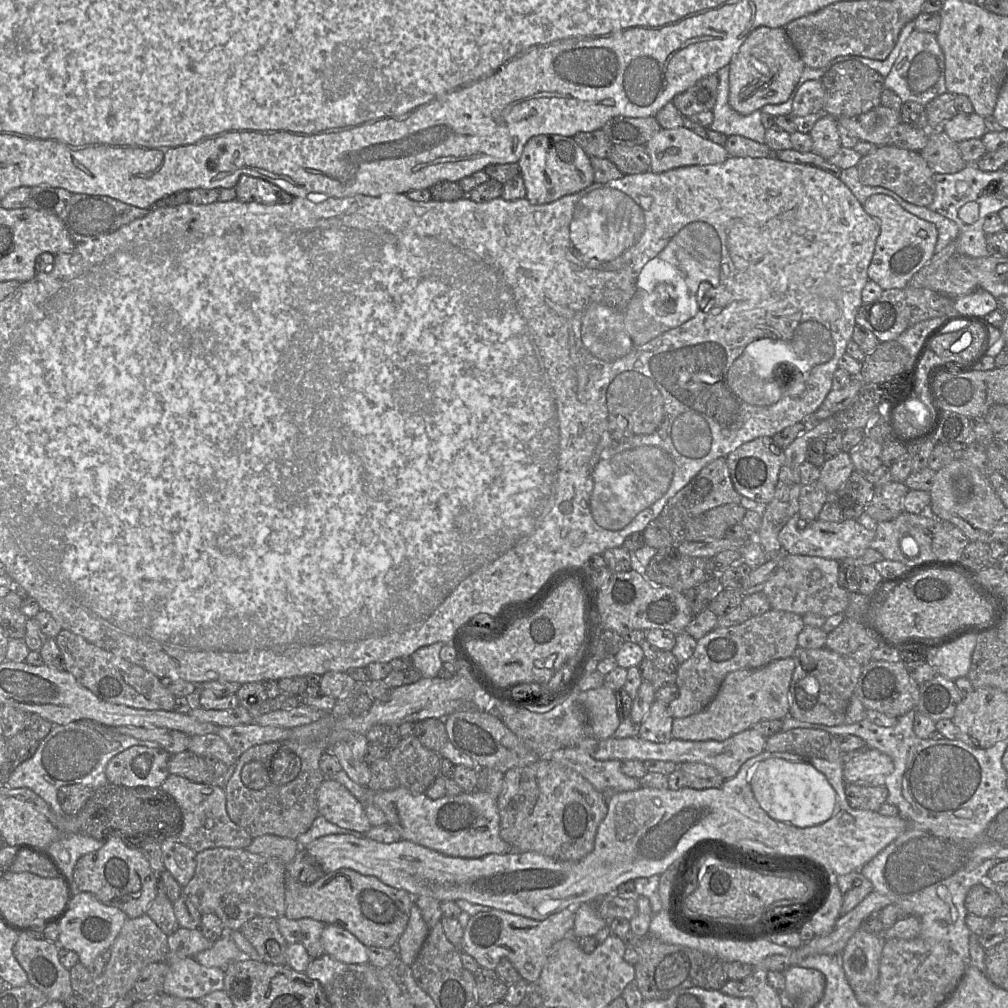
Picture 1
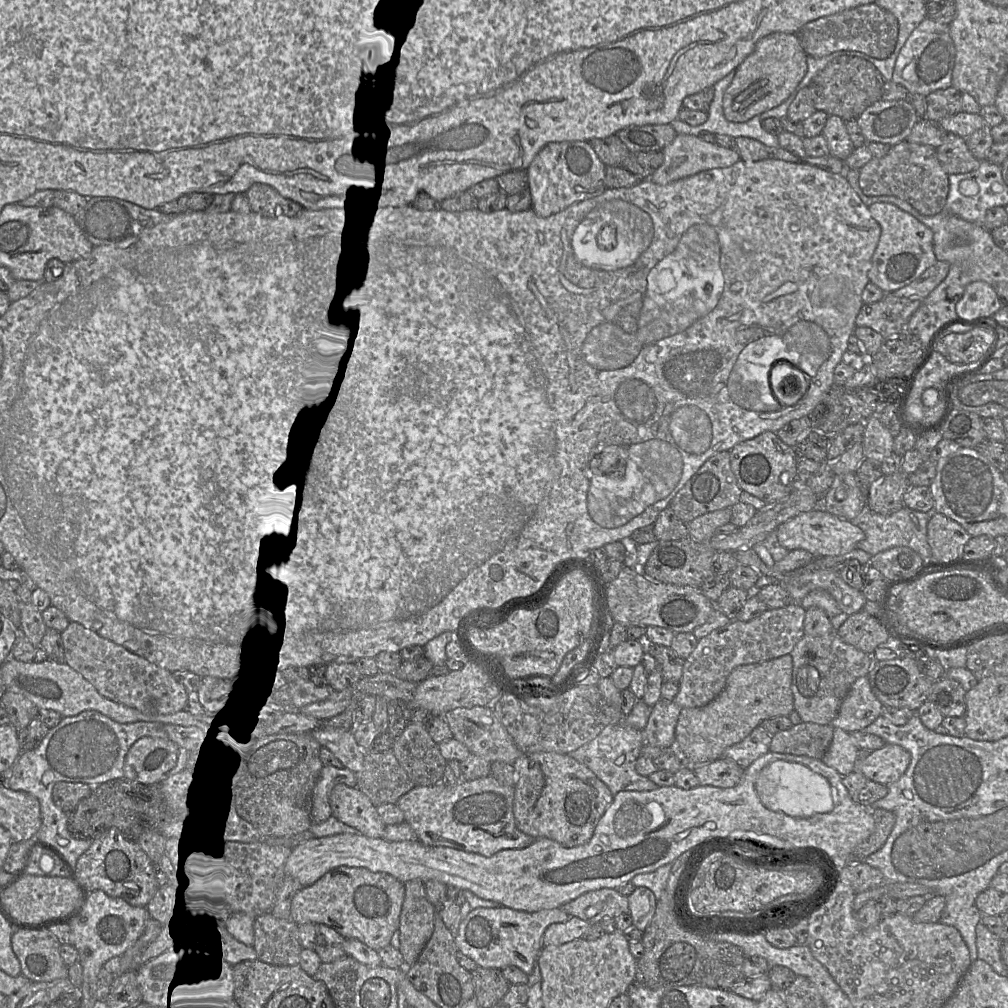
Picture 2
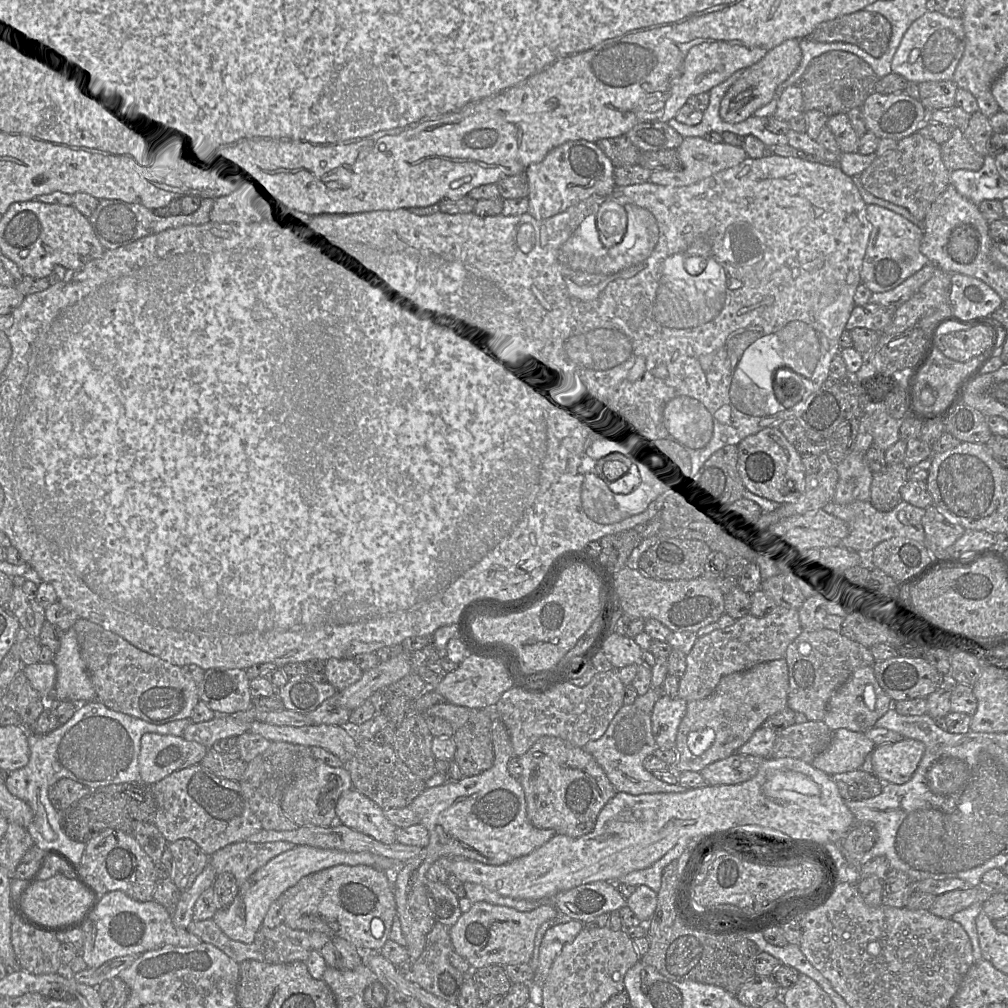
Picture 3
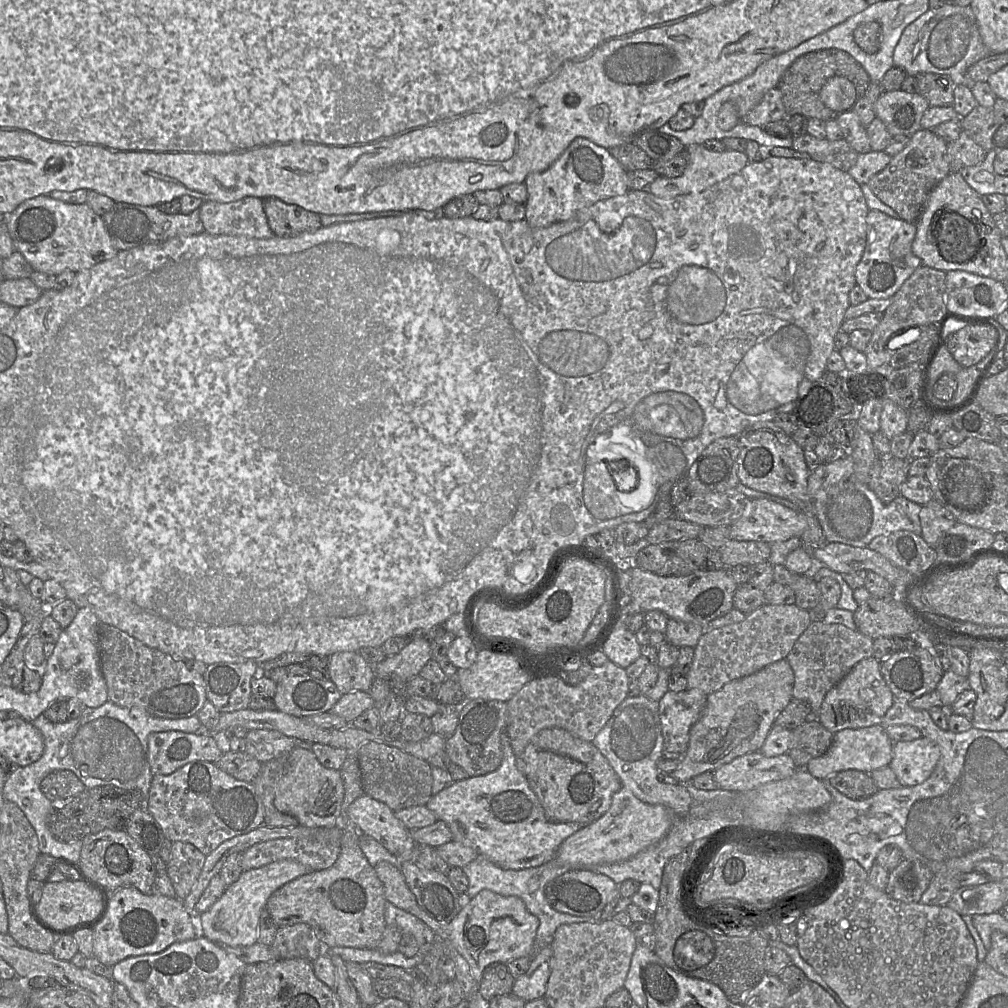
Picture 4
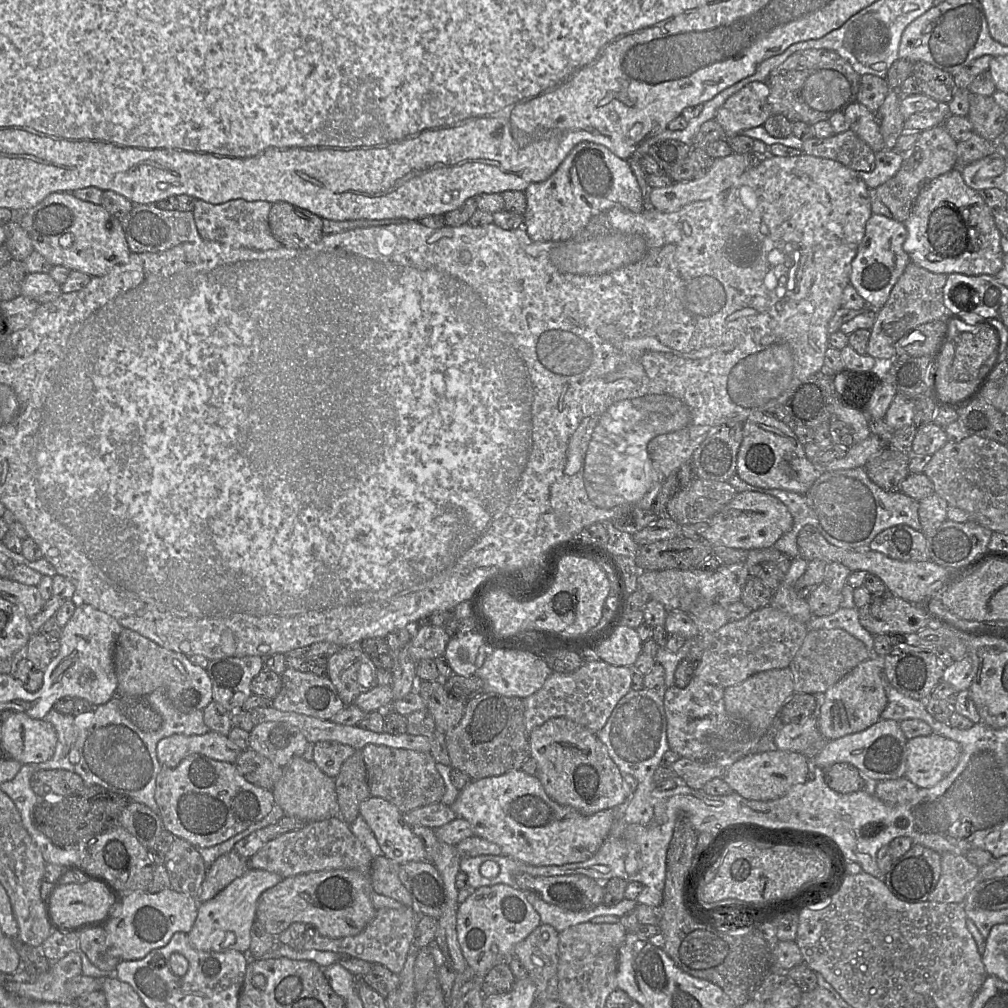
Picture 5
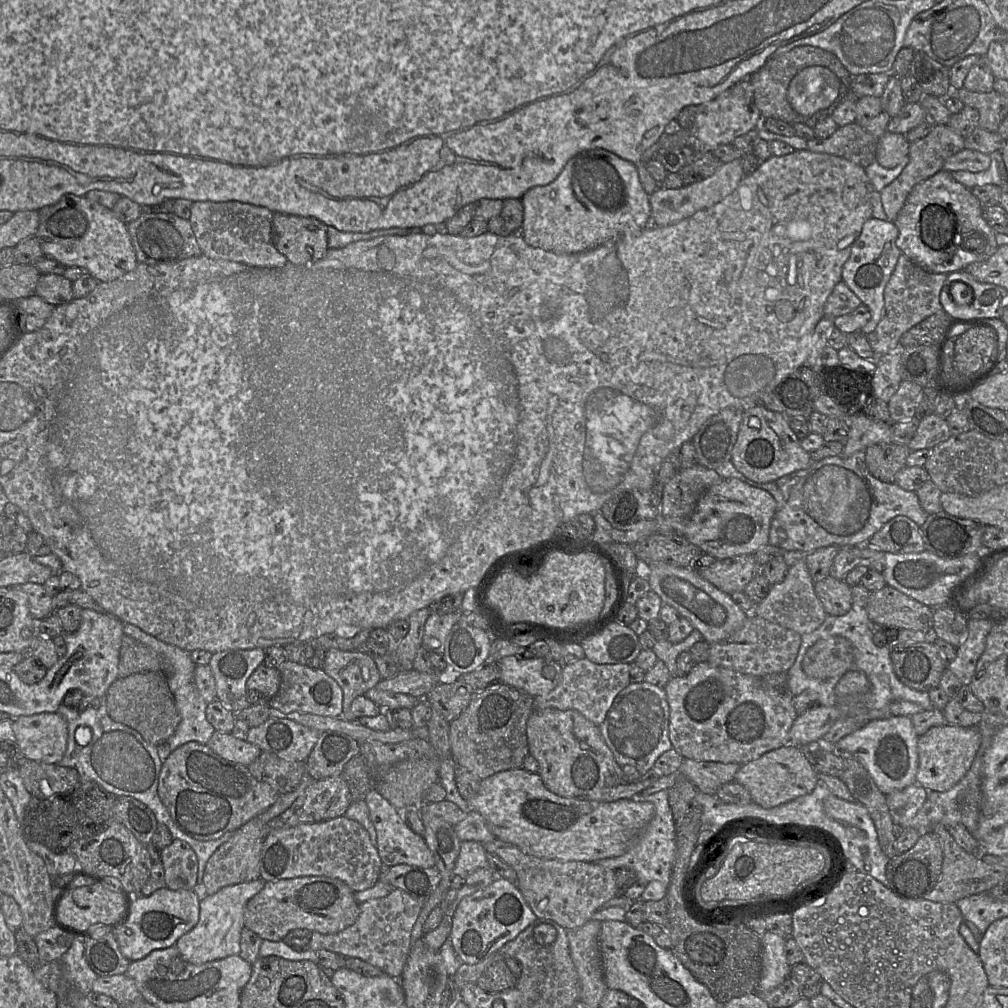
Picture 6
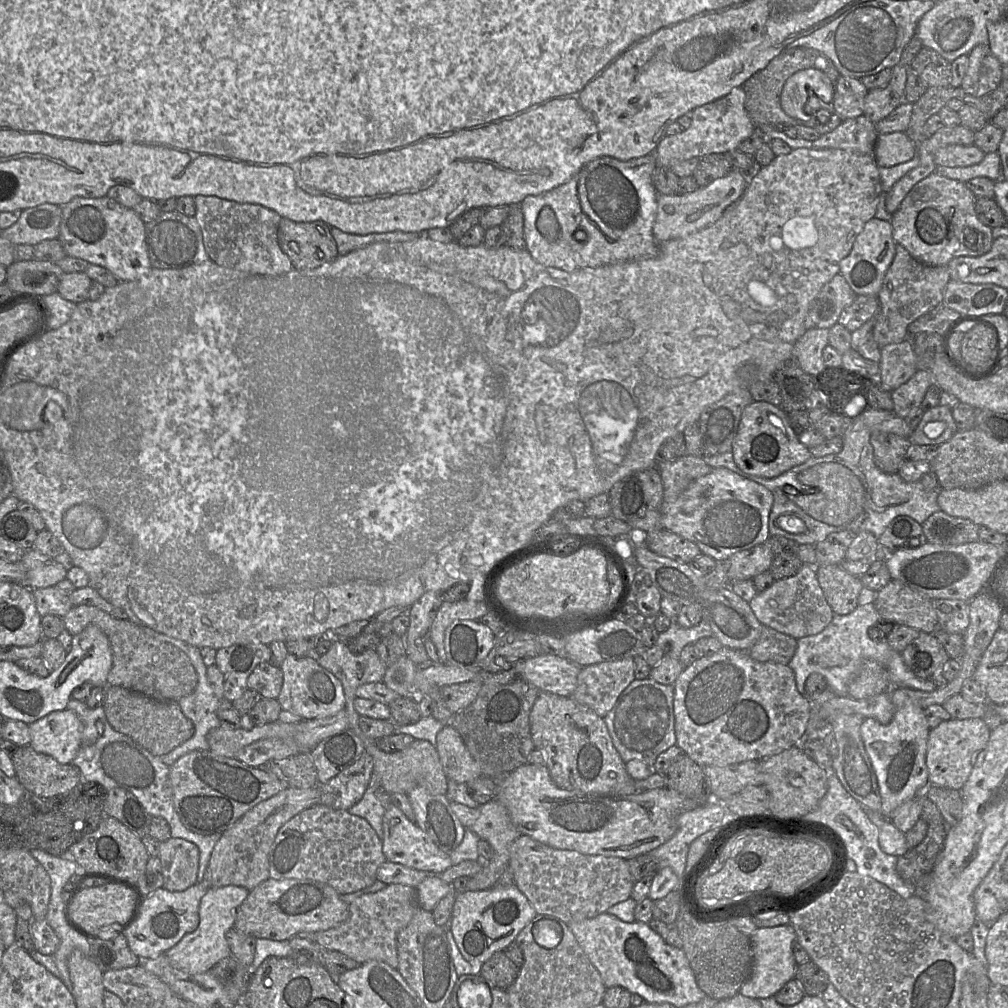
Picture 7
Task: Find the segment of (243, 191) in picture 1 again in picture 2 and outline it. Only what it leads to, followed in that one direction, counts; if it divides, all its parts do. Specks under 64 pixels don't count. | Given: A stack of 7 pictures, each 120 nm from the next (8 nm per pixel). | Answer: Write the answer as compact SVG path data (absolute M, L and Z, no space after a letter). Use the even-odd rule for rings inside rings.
M253 184L245 194L251 211L256 214L267 217L291 217L302 211L300 204L282 196L267 184Z

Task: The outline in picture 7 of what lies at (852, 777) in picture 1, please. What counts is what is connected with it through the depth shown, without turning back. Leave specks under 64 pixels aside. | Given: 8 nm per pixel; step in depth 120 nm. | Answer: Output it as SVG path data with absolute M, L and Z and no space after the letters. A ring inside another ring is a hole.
M950 718L931 729L926 751L929 785L961 790L973 769L976 756L987 745L990 732L982 718Z

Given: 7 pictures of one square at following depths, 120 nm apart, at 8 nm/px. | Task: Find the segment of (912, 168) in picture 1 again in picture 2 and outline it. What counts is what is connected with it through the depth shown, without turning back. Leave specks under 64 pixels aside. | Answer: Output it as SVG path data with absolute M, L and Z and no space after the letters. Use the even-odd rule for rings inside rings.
M906 140L892 146L884 157L873 157L862 166L859 169L859 186L867 196L892 195L904 200L925 216L940 213L949 193L948 174L939 162L936 148Z

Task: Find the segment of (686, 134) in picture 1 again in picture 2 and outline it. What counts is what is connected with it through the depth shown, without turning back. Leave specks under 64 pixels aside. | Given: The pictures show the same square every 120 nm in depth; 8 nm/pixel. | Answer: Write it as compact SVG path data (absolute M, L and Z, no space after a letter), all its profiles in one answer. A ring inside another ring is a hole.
M677 134L663 150L664 161L648 178L667 185L714 168L730 167L740 160L735 149L703 141L699 136Z

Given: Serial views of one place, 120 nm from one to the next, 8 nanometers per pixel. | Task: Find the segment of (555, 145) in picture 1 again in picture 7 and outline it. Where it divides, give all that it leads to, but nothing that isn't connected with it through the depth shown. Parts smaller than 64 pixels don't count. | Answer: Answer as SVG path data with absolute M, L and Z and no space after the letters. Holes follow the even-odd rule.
M653 153L630 160L603 156L585 164L566 183L539 195L526 196L519 204L524 218L525 249L536 262L566 272L656 257L659 243L653 235L658 211L658 193L652 181L655 167ZM545 206L555 212L562 228L557 243L548 243L536 226L538 214Z

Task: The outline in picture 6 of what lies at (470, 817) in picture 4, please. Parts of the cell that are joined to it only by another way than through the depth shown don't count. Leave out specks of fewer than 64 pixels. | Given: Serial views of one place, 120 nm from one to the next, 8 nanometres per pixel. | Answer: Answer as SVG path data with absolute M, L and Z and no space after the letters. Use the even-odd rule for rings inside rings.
M524 768L502 771L481 780L477 795L466 801L470 805L470 810L482 815L496 839L517 846L524 854L561 862L597 862L623 855L632 839L655 814L653 803L639 799L600 802L560 797L544 786L539 774L528 772Z

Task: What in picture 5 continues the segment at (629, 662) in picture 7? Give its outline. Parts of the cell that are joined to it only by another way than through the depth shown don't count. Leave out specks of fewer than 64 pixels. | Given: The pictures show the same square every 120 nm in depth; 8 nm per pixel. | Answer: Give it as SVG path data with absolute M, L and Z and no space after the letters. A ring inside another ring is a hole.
M601 659L584 662L573 673L552 672L543 686L524 701L524 724L527 733L541 726L551 718L565 717L598 733L606 724L612 711L631 690L631 668L627 666L613 666Z

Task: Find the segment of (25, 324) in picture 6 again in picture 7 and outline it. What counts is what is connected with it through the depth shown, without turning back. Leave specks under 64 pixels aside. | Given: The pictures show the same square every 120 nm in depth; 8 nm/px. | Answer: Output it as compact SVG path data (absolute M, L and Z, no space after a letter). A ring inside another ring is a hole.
M58 292L37 296L41 311L40 332L56 329L66 323L72 315L76 304L63 298Z

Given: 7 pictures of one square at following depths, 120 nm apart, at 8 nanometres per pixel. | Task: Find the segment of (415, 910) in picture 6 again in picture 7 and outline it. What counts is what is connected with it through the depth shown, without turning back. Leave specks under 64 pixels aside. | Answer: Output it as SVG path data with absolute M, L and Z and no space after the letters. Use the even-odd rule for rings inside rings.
M402 884L387 885L378 892L363 894L352 901L348 918L334 928L315 933L315 943L338 951L358 964L378 960L397 969L397 935L408 925L417 907L414 888Z

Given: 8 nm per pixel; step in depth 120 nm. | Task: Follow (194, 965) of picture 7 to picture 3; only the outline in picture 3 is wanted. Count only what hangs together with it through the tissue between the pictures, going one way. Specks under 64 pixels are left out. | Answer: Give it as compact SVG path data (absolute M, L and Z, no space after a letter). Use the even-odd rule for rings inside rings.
M296 845L283 852L259 868L243 885L233 902L226 908L218 909L213 921L223 933L234 941L245 944L254 942L255 935L262 926L270 905L303 877L336 865L367 865L384 872L395 872L403 863L371 852L345 852L335 849Z

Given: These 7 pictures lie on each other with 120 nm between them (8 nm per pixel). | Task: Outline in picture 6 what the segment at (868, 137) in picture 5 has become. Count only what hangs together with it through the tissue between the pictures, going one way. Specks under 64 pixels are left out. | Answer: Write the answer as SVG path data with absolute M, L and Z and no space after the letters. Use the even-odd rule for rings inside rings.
M863 96L856 102L856 121L866 131L879 139L886 133L891 117L884 110L880 97Z

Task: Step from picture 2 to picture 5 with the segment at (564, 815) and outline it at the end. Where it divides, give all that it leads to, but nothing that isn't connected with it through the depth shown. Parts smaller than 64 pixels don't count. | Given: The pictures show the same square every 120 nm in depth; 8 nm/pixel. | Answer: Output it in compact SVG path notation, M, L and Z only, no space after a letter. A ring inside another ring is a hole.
M565 717L551 718L529 735L530 757L537 763L536 777L556 803L583 815L621 808L630 796L623 787L623 775L610 758L597 733Z

